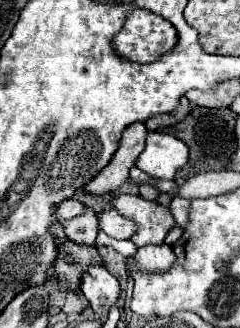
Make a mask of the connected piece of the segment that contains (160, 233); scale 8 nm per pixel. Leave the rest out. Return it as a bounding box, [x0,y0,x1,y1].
[112,195,176,247]

